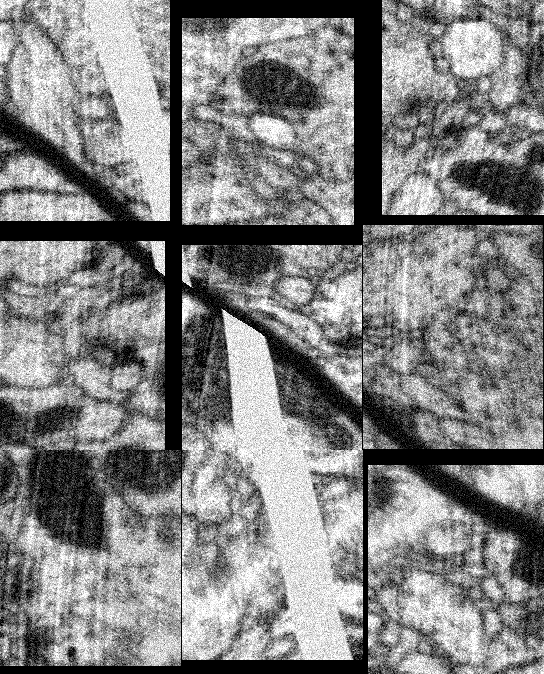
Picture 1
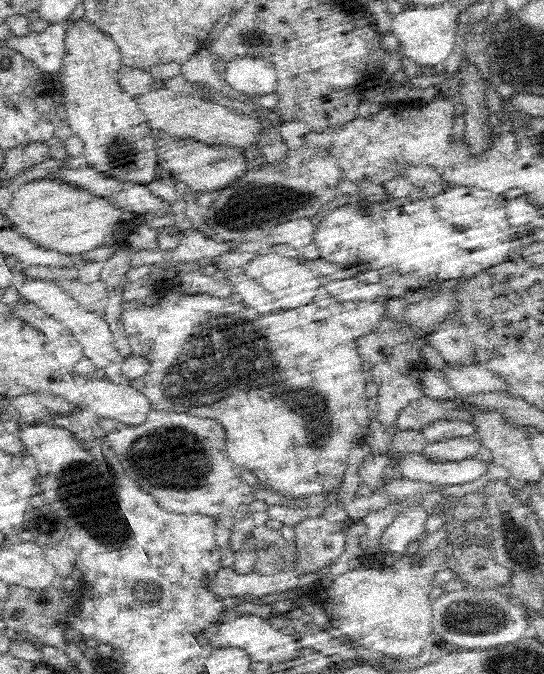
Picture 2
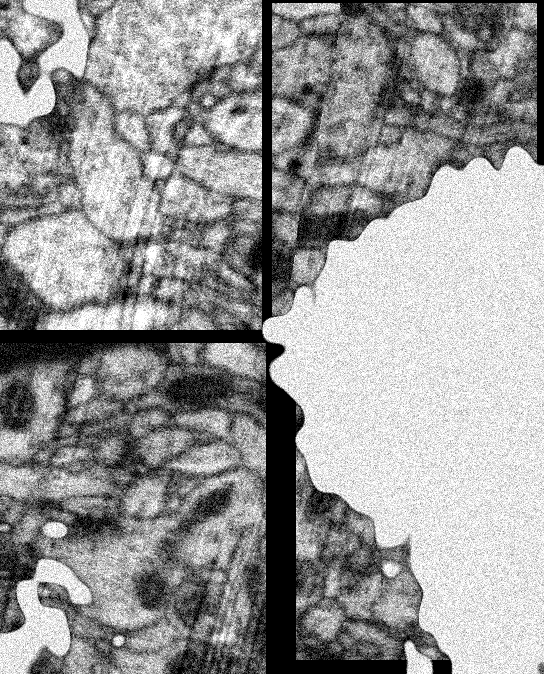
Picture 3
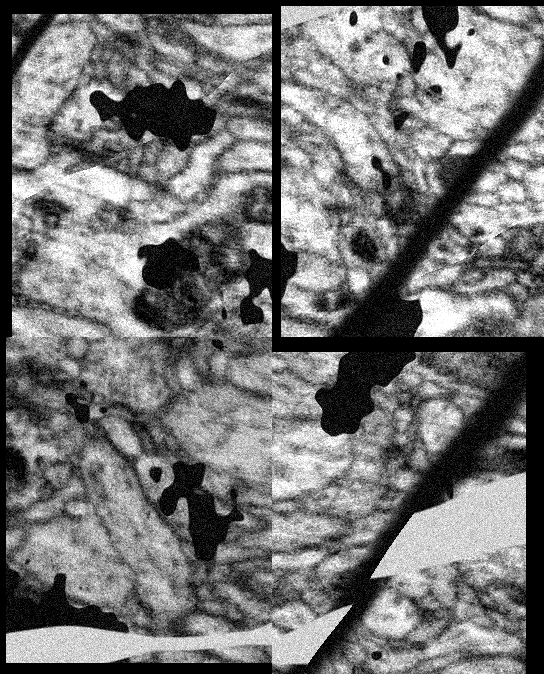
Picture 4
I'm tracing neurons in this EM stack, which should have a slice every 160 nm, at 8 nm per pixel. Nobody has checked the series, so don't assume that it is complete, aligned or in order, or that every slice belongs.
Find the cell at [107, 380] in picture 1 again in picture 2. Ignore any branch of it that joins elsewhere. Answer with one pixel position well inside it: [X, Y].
[92, 331]

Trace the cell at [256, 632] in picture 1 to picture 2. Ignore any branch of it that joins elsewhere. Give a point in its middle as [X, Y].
[227, 668]

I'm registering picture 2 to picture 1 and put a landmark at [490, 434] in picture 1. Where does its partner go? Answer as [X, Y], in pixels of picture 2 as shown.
[482, 384]

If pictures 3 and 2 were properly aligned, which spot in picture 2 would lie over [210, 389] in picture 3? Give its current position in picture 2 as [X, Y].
[477, 415]

